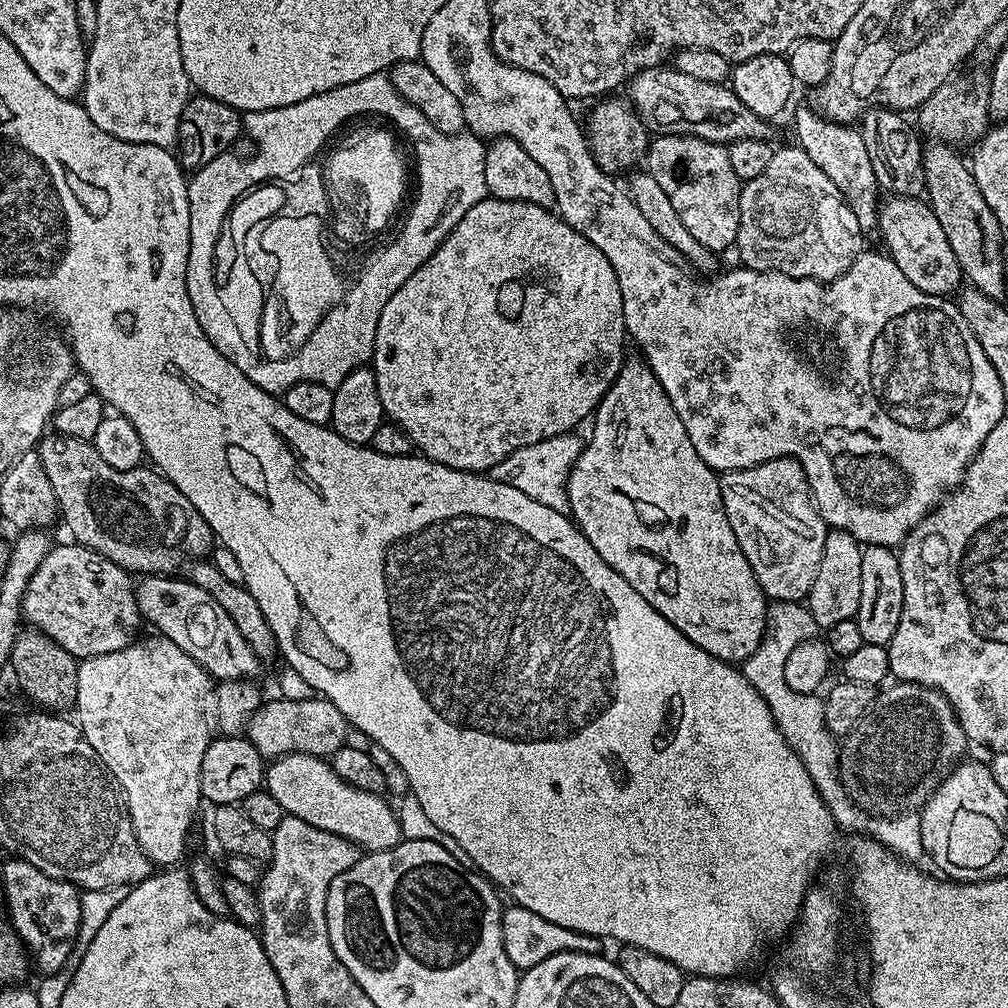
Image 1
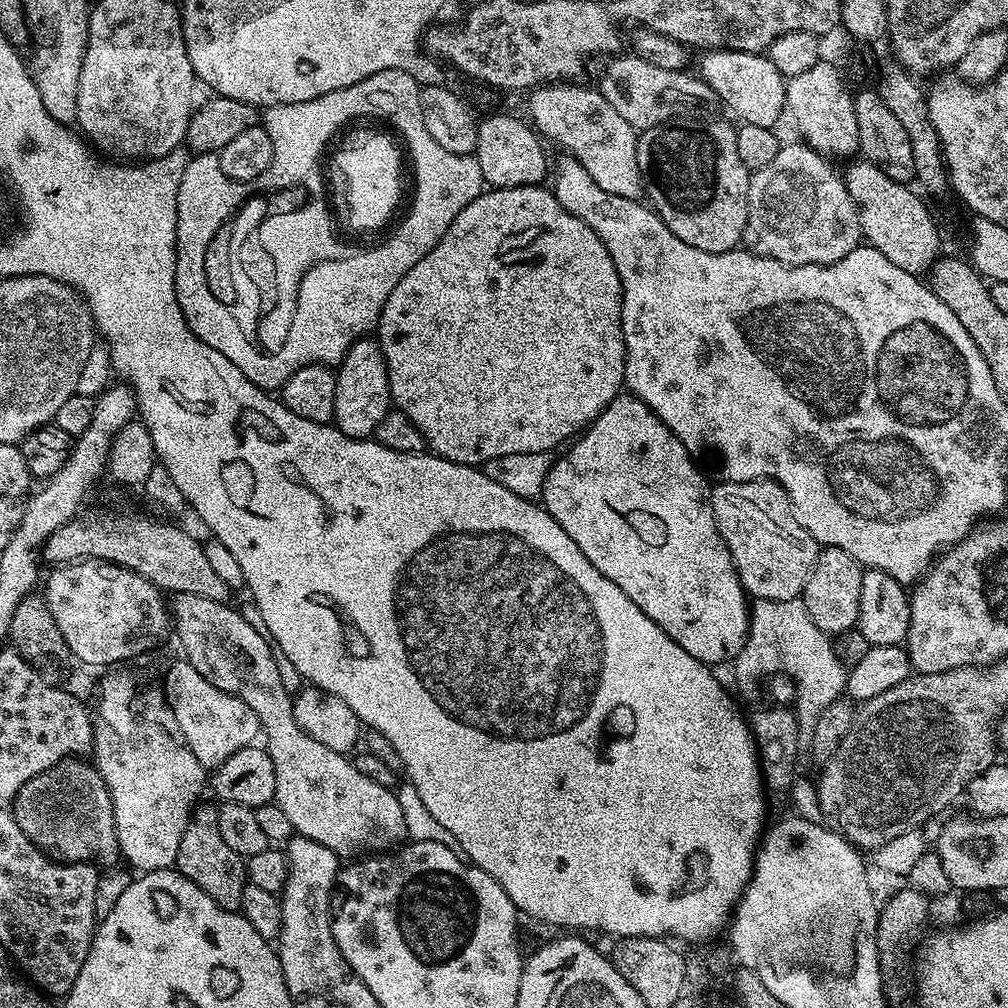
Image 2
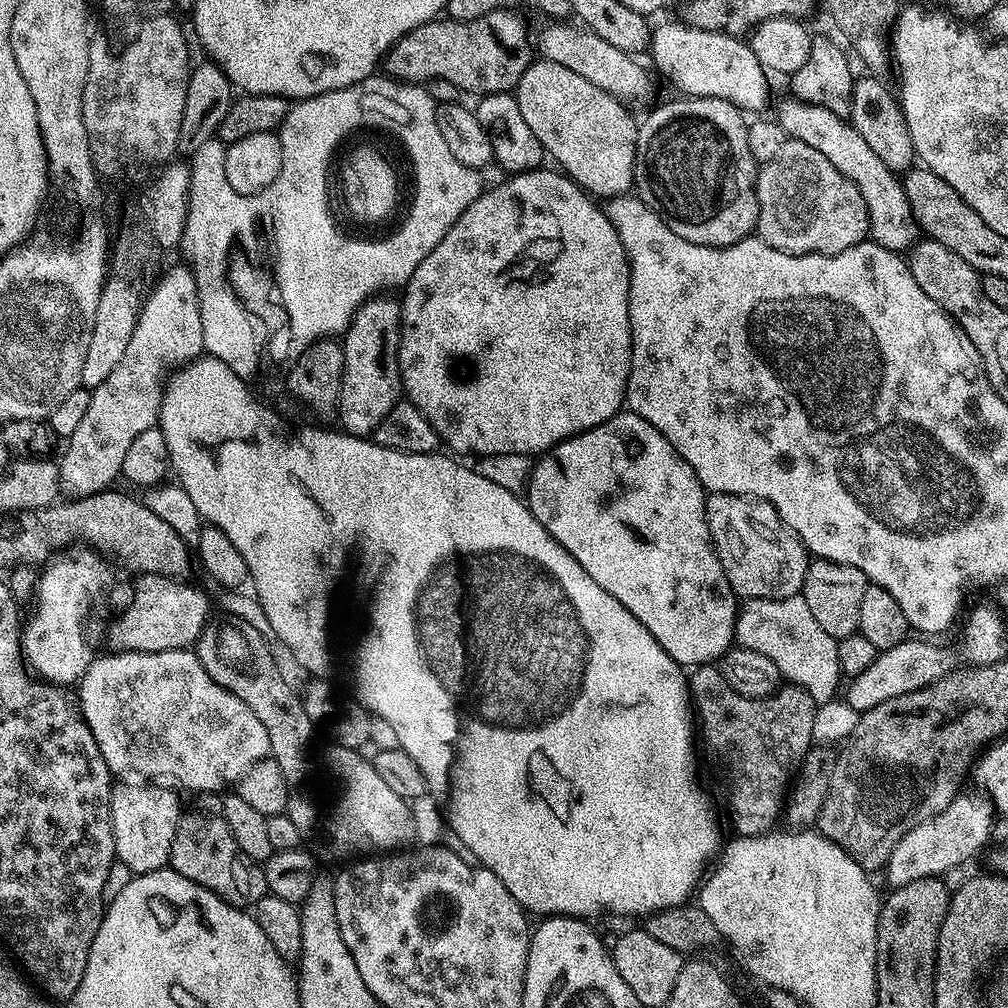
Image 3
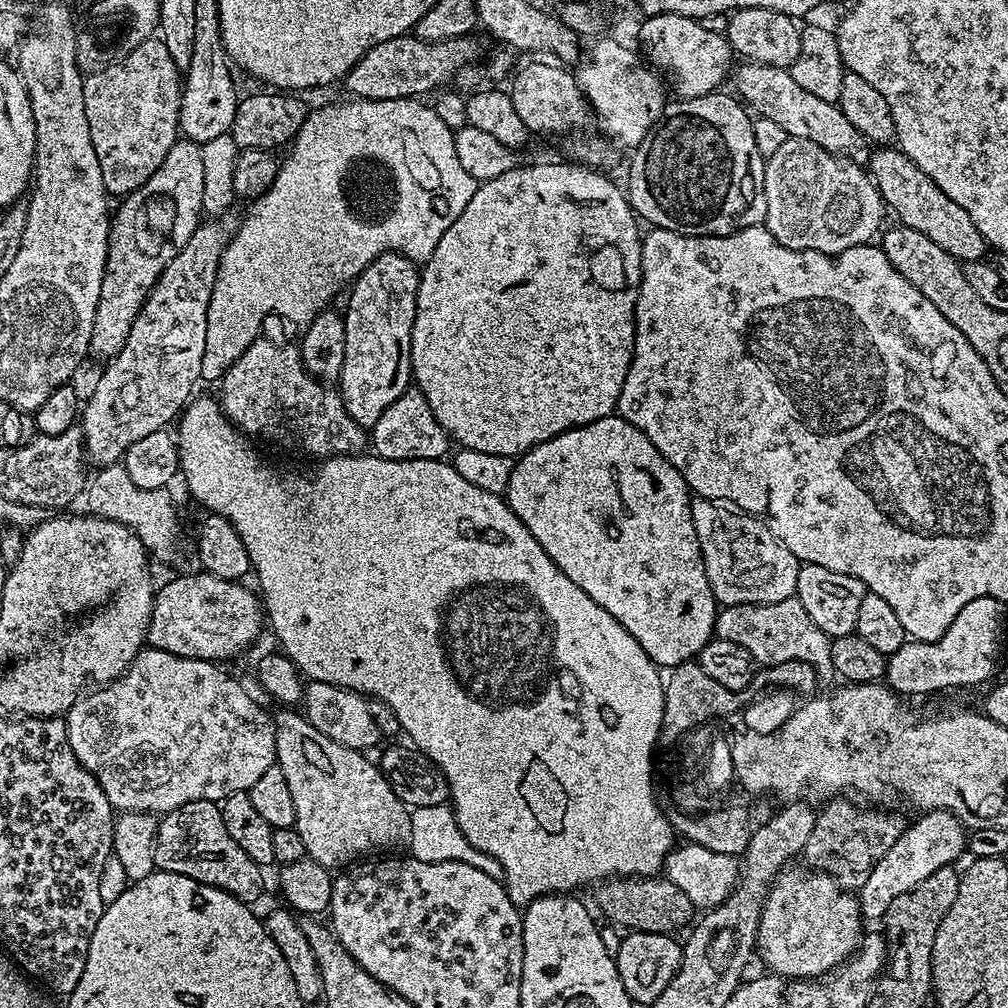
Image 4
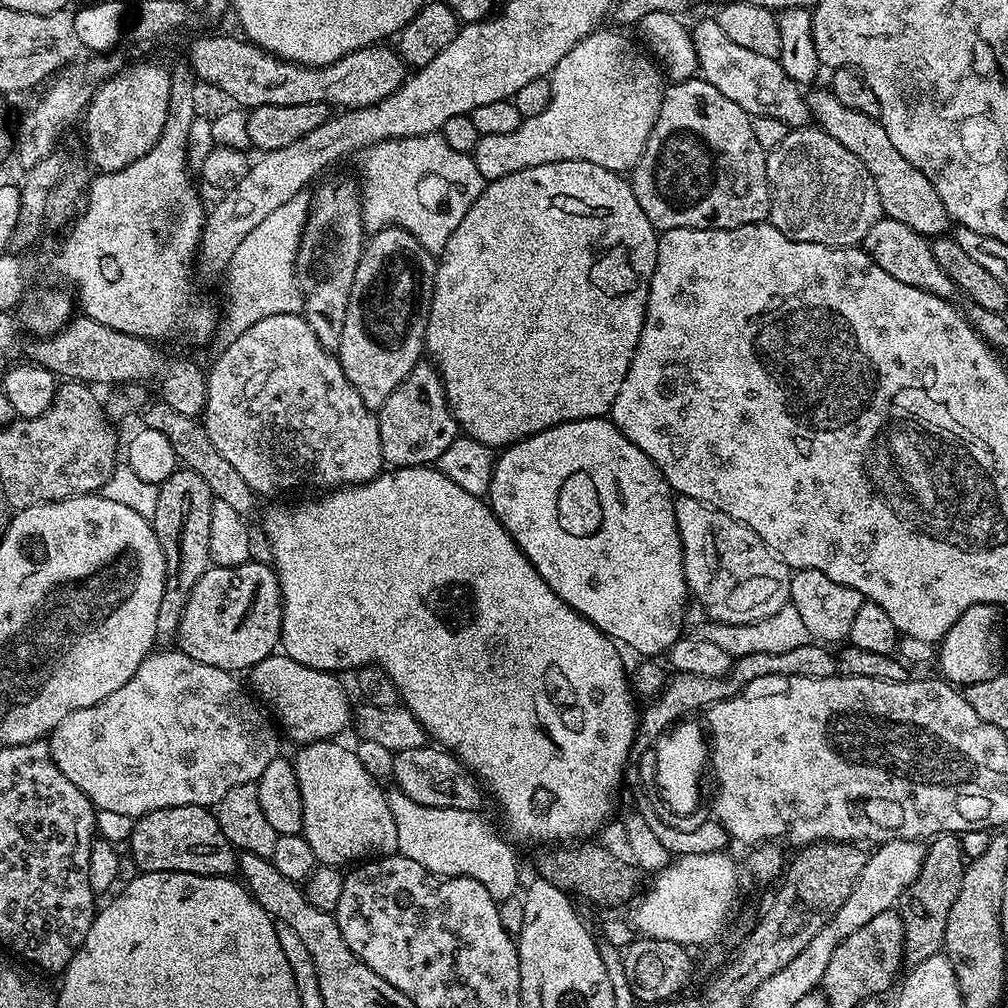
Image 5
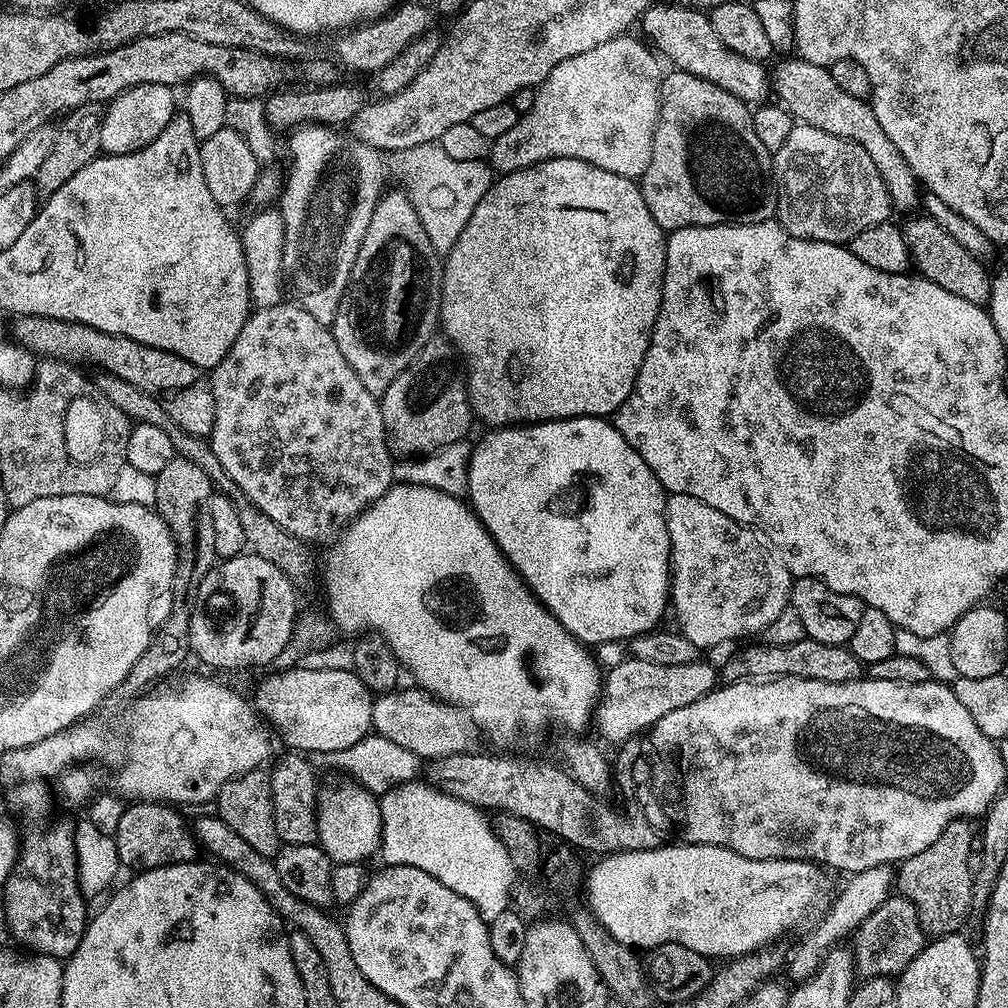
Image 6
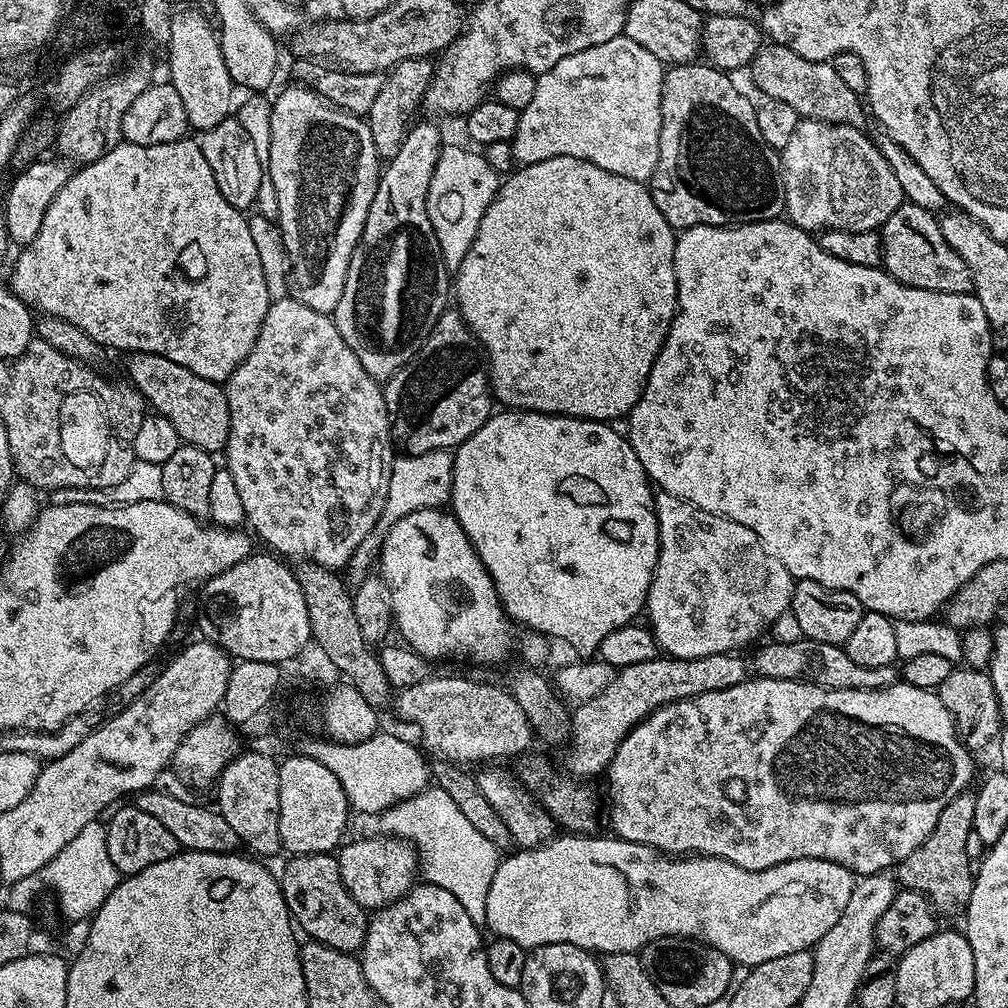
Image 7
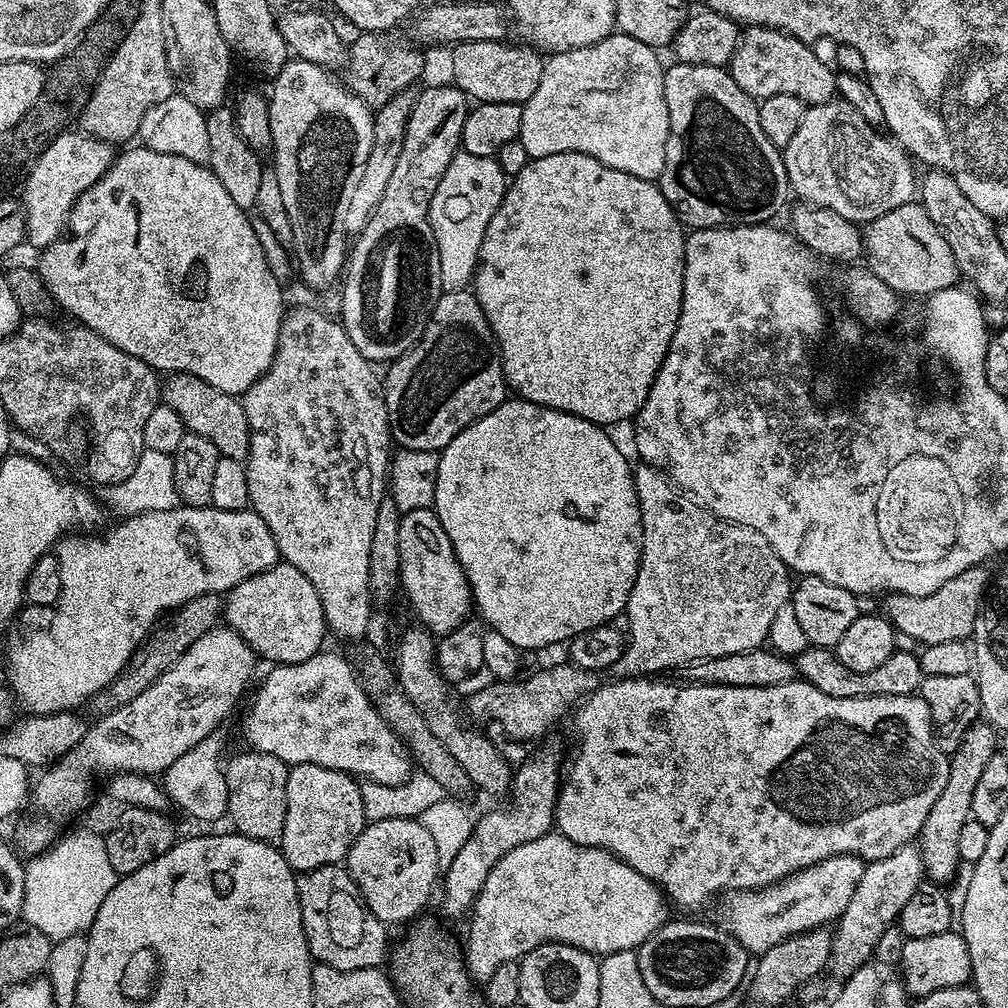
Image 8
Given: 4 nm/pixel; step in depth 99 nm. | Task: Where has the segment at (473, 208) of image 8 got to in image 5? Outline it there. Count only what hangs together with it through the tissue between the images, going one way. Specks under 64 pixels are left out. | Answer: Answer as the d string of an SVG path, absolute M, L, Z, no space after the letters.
M429 134L426 136L407 136L401 140L382 140L376 144L371 144L363 149L360 160L360 176L359 176L359 194L360 194L360 210L361 218L365 229L369 233L374 233L379 229L388 227L404 228L407 232L412 232L414 238L418 238L418 242L422 242L422 246L427 252L438 254L446 246L446 242L450 238L450 234L458 226L458 222L462 222L462 218L466 218L466 214L470 210L472 203L480 197L484 192L486 183L484 176L478 174L478 166L472 161L471 155L467 152L459 152L451 149L444 141L440 134Z

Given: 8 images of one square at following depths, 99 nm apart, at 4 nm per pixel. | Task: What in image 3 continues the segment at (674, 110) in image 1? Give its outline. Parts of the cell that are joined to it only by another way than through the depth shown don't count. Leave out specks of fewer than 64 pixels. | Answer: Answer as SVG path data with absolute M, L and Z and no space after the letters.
M548 22L541 30L540 37L535 37L534 44L539 55L550 62L558 62L569 70L574 70L579 77L586 78L599 89L606 91L614 99L619 100L625 106L633 106L639 100L648 100L652 96L653 73L639 64L635 55L618 50L618 46L610 46L598 38L598 34L589 32L583 26L577 26L572 22Z

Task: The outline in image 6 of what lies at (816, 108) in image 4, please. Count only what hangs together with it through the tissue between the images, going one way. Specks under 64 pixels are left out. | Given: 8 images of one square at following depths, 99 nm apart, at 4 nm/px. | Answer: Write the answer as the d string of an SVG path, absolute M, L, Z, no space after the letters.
M660 2L653 3L638 21L639 27L644 27L647 43L665 61L672 63L673 69L689 72L706 82L714 82L714 86L722 86L734 98L743 100L749 106L759 106L770 96L770 72L761 61L742 58L742 54L734 54L714 34L711 19L705 13L693 8L683 8L677 2L664 5Z

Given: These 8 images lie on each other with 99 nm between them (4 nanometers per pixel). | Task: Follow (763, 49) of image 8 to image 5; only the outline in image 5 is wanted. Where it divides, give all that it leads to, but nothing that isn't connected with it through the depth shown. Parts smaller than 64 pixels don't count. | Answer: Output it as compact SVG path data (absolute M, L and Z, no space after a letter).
M827 87L815 88L806 96L809 113L814 117L815 123L823 128L826 134L830 134L830 138L834 138L834 142L842 142L842 146L846 146L846 150L850 150L850 154L854 154L854 158L858 158L862 166L870 170L870 178L874 178L874 186L878 190L881 213L887 219L919 229L920 203L924 200L924 192L926 193L923 174L914 166L910 166L910 162L906 162L906 158L902 158L898 150L894 150L894 142L890 142L877 117L842 106L842 102L838 102L838 98L834 98L834 94Z

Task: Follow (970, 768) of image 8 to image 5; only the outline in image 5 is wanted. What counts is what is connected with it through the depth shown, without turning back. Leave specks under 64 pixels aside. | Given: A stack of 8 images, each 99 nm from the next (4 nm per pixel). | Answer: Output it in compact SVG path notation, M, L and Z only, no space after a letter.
M941 834L931 841L924 853L922 870L900 896L898 911L904 923L904 958L909 965L922 962L931 956L941 955L946 934L946 918L950 918L950 906L962 890L962 874L966 859L960 848L961 837Z

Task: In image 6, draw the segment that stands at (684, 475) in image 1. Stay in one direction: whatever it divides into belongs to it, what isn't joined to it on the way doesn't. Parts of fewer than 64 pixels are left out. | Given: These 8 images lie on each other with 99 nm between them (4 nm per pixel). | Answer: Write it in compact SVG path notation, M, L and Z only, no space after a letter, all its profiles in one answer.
M571 416L568 420L543 420L541 424L521 424L485 431L480 441L475 441L468 467L467 503L486 526L502 554L511 562L512 567L523 578L528 589L537 600L547 608L572 637L585 646L621 641L630 642L635 636L653 631L656 624L670 608L670 569L672 551L670 534L666 526L666 506L668 496L664 487L654 478L654 470L642 462L642 458L622 438L615 423L599 416Z

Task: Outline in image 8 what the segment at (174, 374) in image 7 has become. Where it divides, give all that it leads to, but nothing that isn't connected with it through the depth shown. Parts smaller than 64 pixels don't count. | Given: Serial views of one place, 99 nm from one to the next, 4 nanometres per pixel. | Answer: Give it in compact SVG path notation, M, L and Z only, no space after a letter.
M173 372L163 381L162 400L170 406L170 410L176 411L178 418L182 418L187 431L210 438L210 442L218 446L221 456L247 461L250 430L243 403L237 397L217 390L210 386L210 382L202 382L202 378L194 378L185 372Z

